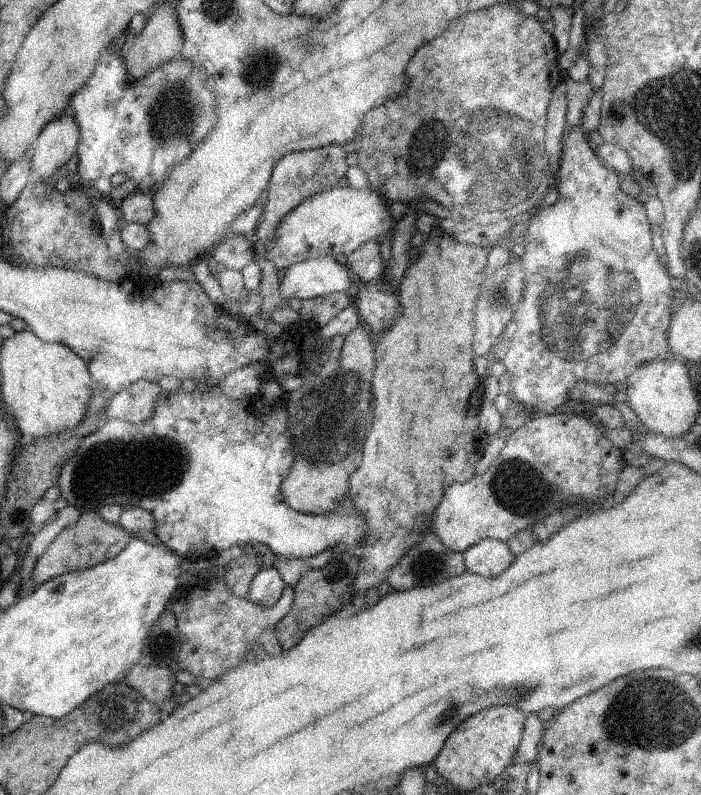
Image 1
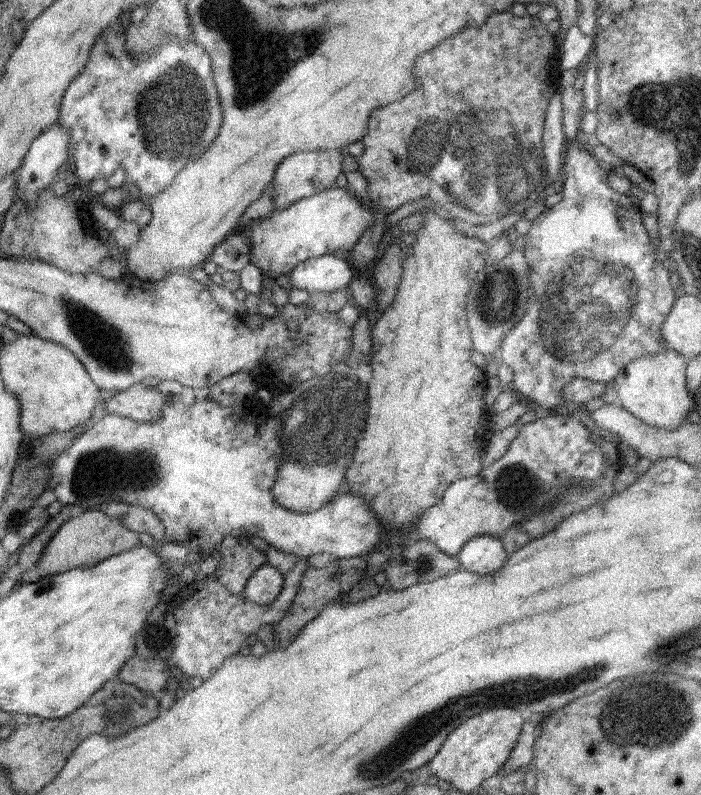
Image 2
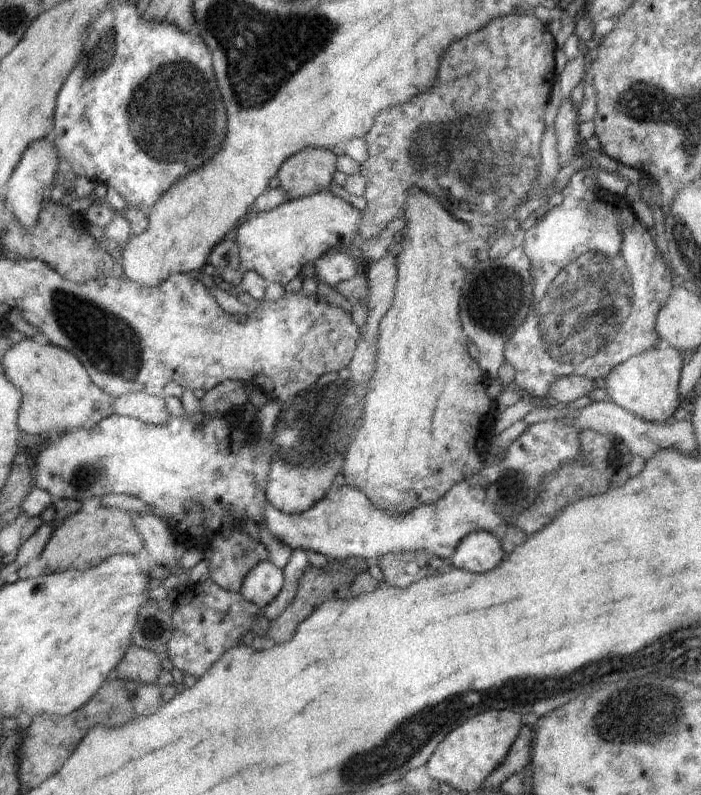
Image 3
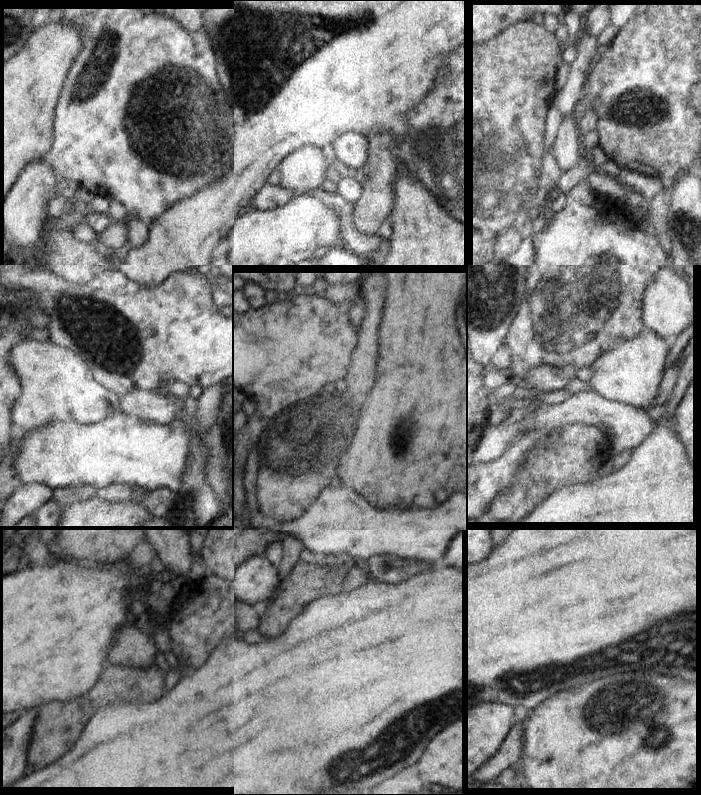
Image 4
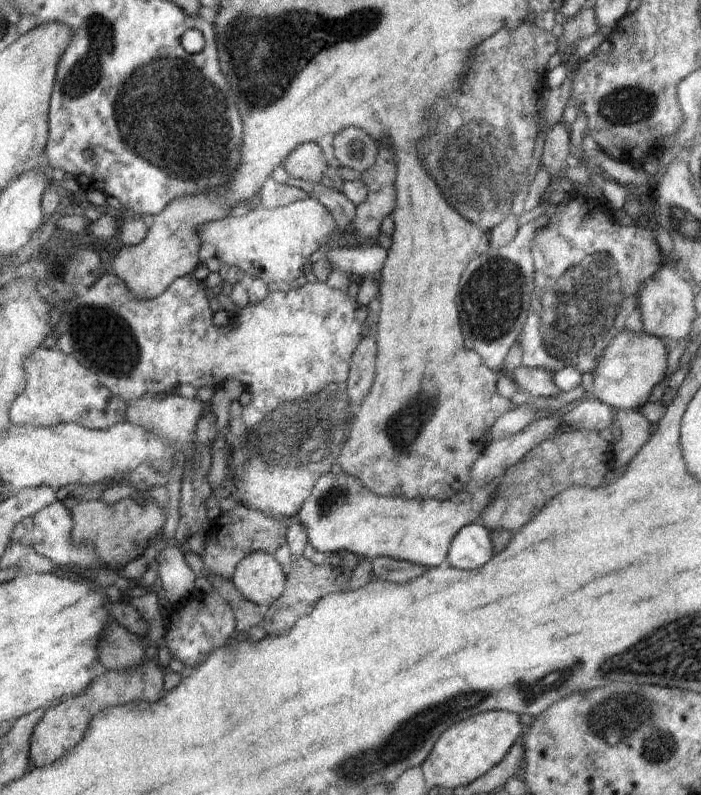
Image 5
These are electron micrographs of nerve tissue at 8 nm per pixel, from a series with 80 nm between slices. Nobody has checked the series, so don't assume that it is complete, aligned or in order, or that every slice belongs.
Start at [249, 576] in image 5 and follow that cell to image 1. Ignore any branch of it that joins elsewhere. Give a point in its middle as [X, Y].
[266, 590]

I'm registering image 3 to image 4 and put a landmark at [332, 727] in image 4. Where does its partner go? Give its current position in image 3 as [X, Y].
[338, 728]

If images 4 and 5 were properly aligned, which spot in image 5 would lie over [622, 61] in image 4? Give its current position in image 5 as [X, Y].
[617, 57]

